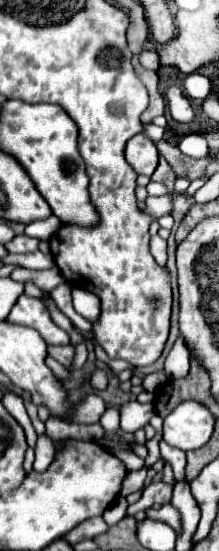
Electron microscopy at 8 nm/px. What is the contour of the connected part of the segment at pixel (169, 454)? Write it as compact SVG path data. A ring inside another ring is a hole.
M163 440L159 443L160 455L167 460L173 470L176 482L185 480L186 454L184 451L166 444Z

